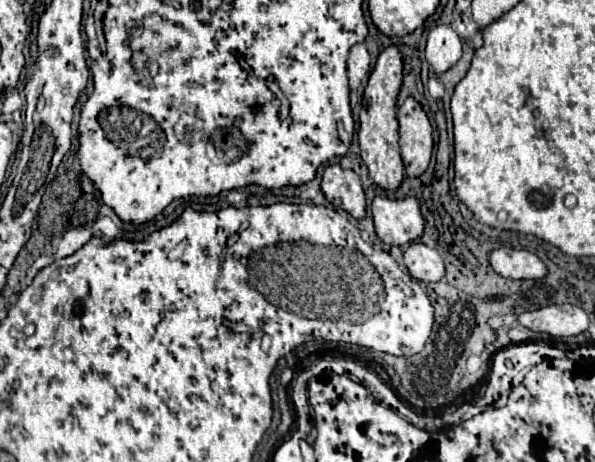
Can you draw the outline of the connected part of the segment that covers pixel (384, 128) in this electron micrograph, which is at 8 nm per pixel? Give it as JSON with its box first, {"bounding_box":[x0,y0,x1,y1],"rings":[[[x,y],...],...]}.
{"bounding_box":[360,45,404,189],"rings":[[[388,45],[380,55],[372,69],[370,81],[364,89],[364,101],[360,111],[360,157],[370,171],[370,179],[384,189],[398,189],[404,177],[404,165],[400,159],[398,145],[398,121],[396,121],[396,101],[402,85],[402,55],[396,45]]]}

